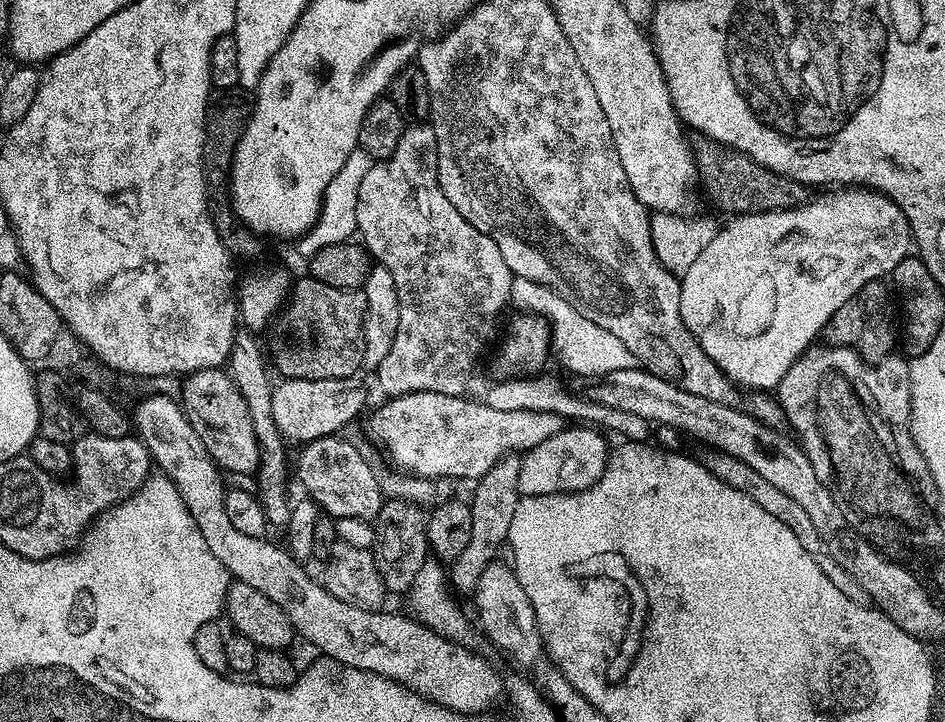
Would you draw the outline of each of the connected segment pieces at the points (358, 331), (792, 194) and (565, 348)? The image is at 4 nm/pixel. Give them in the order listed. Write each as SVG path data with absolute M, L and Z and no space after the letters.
M303 278L304 280L300 280L291 285L290 288L290 299L287 301L286 310L281 311L279 315L277 315L274 323L271 325L270 333L272 332L272 337L269 338L268 344L272 347L272 356L276 359L276 364L280 367L280 376L290 379L290 380L321 380L322 378L334 378L335 380L347 380L349 378L355 377L357 374L356 371L361 371L362 365L364 363L364 319L366 318L366 298L364 297L363 291L353 290L350 288L335 288L334 286L326 286L326 282L318 282L317 280L313 280L311 278Z
M695 133L690 140L692 156L695 158L699 183L709 198L727 214L744 215L746 213L774 212L778 209L796 208L810 198L807 185L798 183L788 176L754 162L745 152L734 150L716 139Z
M515 277L511 286L511 305L518 307L526 314L543 316L552 331L552 352L561 364L570 371L580 375L595 378L608 374L613 370L630 369L637 365L636 359L630 354L614 334L591 322L584 312L574 309L574 306L554 306L552 290L541 284L530 282L529 279Z

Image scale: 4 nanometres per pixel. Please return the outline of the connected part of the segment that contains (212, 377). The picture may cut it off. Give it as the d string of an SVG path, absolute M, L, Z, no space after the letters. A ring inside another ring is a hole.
M206 368L189 373L183 380L181 407L217 467L225 473L255 475L260 467L260 442L246 400L231 375L220 368Z

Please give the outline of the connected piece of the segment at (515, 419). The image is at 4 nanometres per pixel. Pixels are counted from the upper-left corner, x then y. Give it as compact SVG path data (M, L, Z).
M411 392L405 396L385 399L384 405L368 420L368 432L376 444L384 447L386 455L401 473L429 482L439 476L449 476L452 480L475 482L484 476L498 461L509 454L525 454L531 448L554 438L565 426L566 420L554 412L534 410L494 410L493 406L479 399L468 400L467 395L451 396L433 392Z

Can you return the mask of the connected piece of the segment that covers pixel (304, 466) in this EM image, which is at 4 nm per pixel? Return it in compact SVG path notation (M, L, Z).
M337 434L311 440L299 449L300 461L295 461L294 472L304 484L312 484L310 499L333 518L362 518L375 521L386 503L382 480L376 477L368 460L343 435Z

